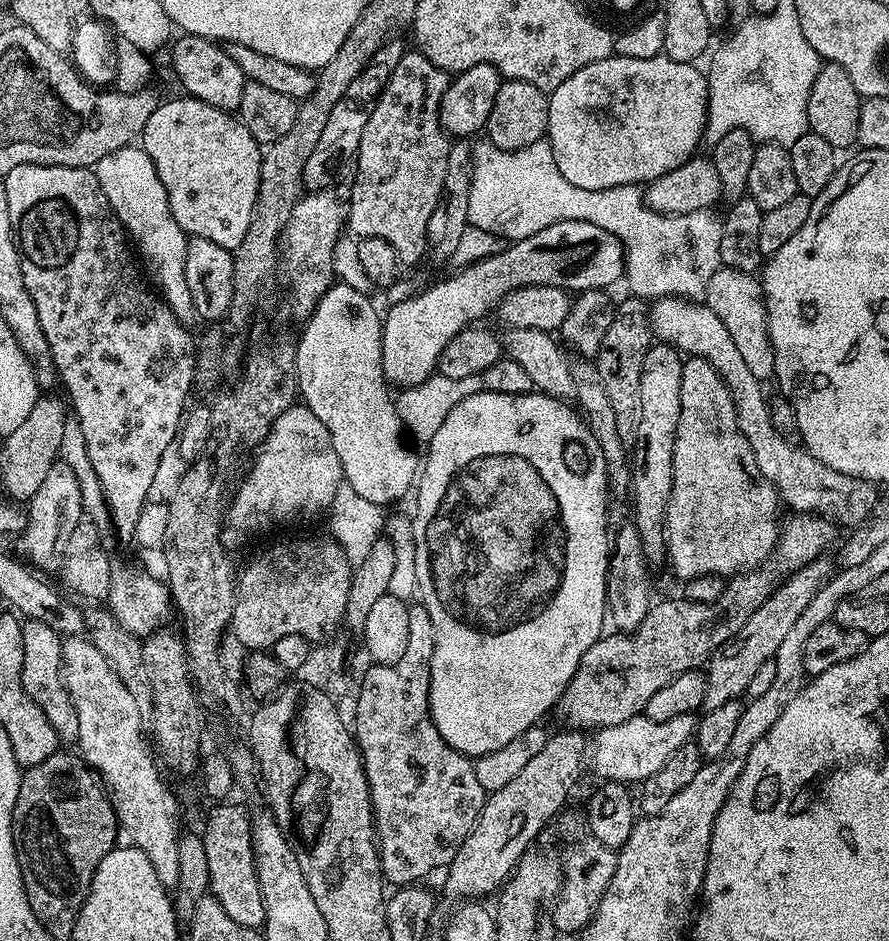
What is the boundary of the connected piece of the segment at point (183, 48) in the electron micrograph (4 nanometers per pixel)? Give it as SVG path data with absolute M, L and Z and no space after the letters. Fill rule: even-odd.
M180 34L175 37L171 48L172 72L187 95L223 112L235 113L239 109L246 81L242 74L242 66L238 66L238 62L230 58L227 47L221 46L217 41L208 40L204 36Z

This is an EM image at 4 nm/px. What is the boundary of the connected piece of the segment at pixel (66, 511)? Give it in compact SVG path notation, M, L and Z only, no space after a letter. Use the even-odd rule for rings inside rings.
M63 462L53 464L50 474L42 481L42 486L32 499L27 501L27 524L18 536L20 541L19 555L29 565L34 564L56 564L63 565L66 554L66 542L70 542L70 534L74 526L82 523L84 507L82 506L82 490L78 490L78 478L70 466Z

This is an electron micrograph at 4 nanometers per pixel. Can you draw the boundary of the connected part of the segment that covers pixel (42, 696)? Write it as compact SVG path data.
M25 619L22 623L22 686L26 694L30 696L41 707L42 713L50 722L50 726L56 732L61 741L70 742L76 740L78 734L78 710L74 710L74 702L64 685L64 663L62 662L62 646L64 640L60 633L54 631L46 622Z

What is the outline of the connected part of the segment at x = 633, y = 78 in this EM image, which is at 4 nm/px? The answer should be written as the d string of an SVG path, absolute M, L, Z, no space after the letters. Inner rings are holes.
M611 55L602 62L594 62L590 66L582 66L562 86L555 88L548 96L548 131L546 139L548 145L552 147L554 162L558 170L562 170L562 178L574 186L582 186L582 190L606 190L614 186L626 186L634 184L637 186L647 186L652 181L662 178L662 174L670 174L670 170L678 170L697 155L704 139L704 127L708 121L708 78L703 71L696 69L695 63L687 64L686 62L674 62L666 55L658 55L654 58L622 58L618 55Z

